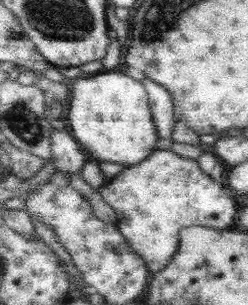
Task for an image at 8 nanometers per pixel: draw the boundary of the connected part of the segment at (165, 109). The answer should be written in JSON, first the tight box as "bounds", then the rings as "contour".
{"bounds":[125,67,178,138],"contour":[[[128,67],[125,72],[137,80],[140,80],[150,96],[150,107],[154,116],[155,124],[158,125],[158,135],[160,138],[172,138],[174,128],[178,120],[176,119],[173,95],[162,84],[151,80],[148,76]]]}

